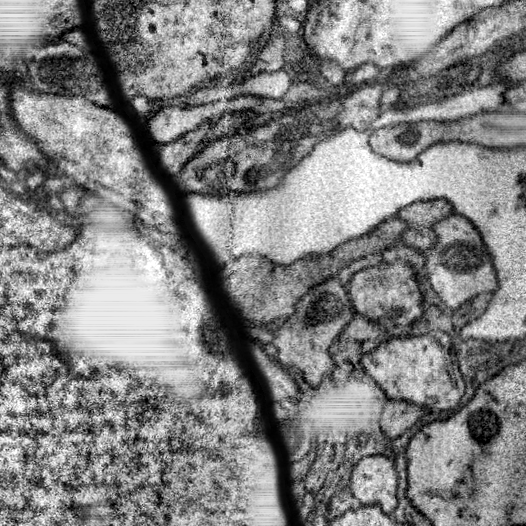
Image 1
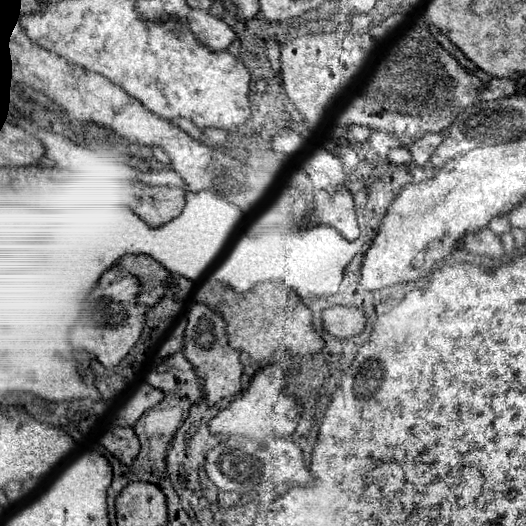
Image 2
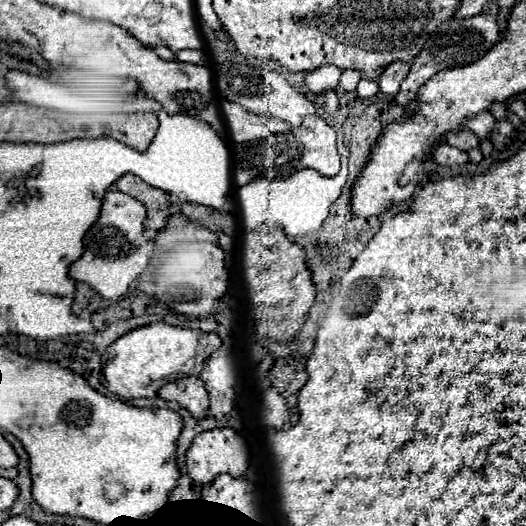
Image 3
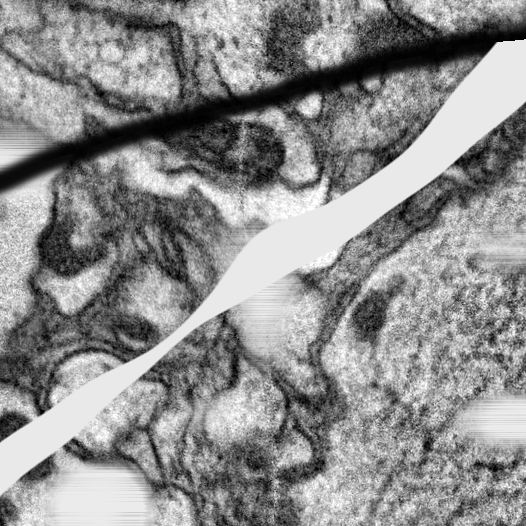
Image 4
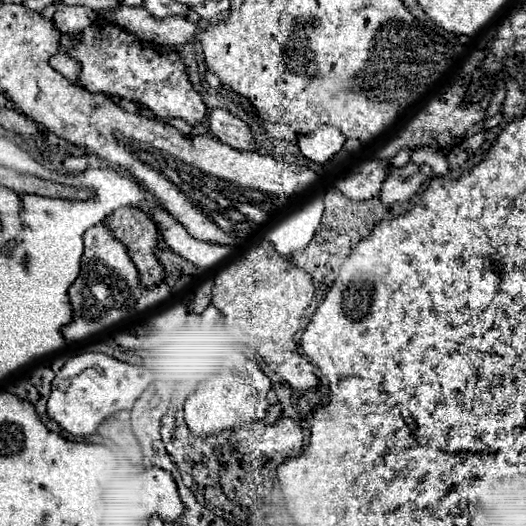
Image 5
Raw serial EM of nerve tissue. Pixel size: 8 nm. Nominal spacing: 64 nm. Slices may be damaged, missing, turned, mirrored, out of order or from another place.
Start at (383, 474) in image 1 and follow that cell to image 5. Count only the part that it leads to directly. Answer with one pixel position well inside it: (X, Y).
(153, 491)

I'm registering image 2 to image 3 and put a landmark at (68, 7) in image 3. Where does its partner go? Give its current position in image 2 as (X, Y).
(86, 70)

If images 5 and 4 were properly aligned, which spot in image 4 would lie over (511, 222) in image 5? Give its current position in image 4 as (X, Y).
(523, 226)

